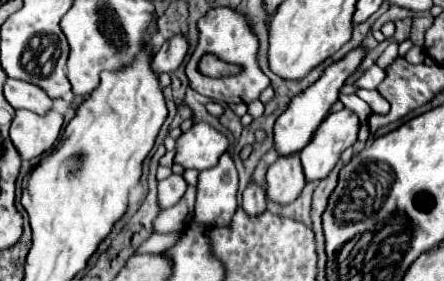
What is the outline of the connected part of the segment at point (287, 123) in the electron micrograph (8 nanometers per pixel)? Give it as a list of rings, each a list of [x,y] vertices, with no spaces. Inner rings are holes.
[[[363,46],[353,48],[347,56],[343,56],[343,58],[337,60],[337,62],[333,62],[331,66],[327,66],[325,72],[323,72],[323,76],[321,76],[313,86],[309,86],[305,92],[301,92],[299,96],[295,96],[295,98],[291,100],[291,104],[289,104],[289,108],[283,112],[283,116],[277,118],[275,130],[273,130],[275,148],[279,150],[281,156],[293,154],[293,152],[297,152],[297,150],[303,150],[305,144],[309,144],[309,140],[313,138],[313,132],[317,130],[317,126],[325,120],[327,110],[331,108],[333,102],[337,102],[337,96],[339,96],[341,86],[343,86],[345,80],[361,66],[365,54],[367,54],[367,48],[363,48]]]

